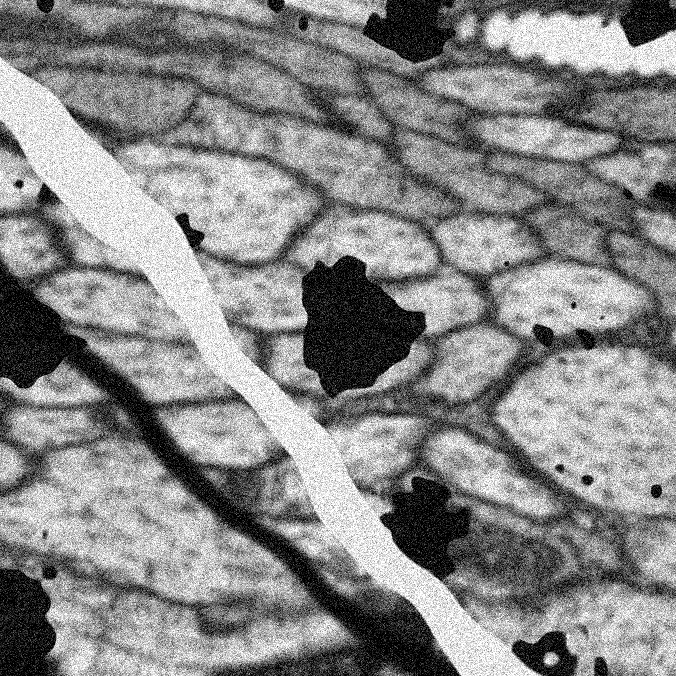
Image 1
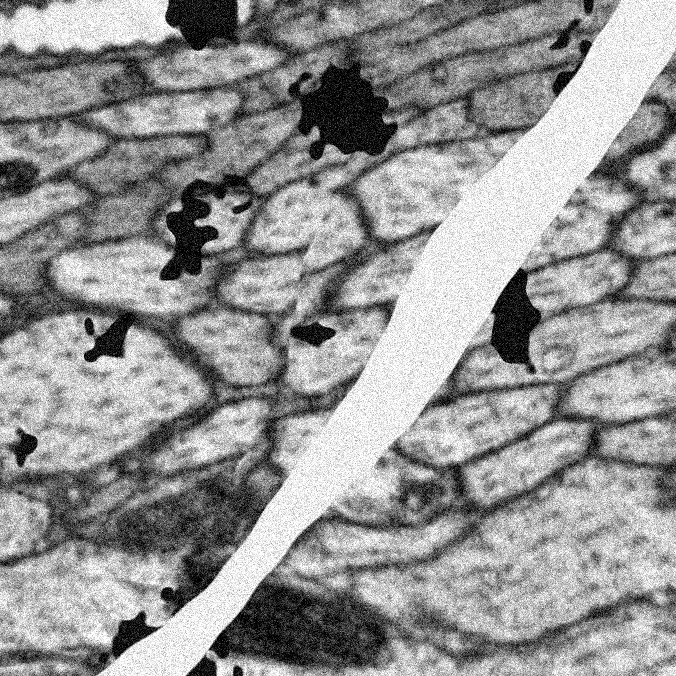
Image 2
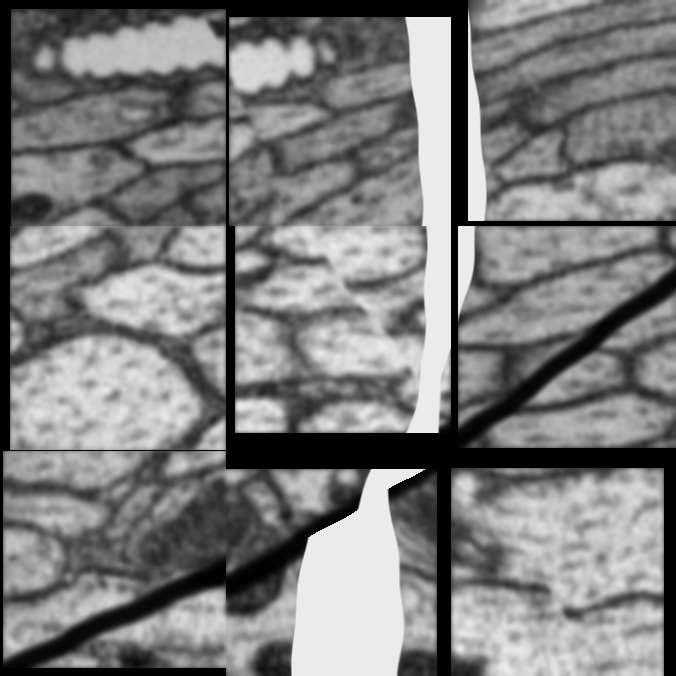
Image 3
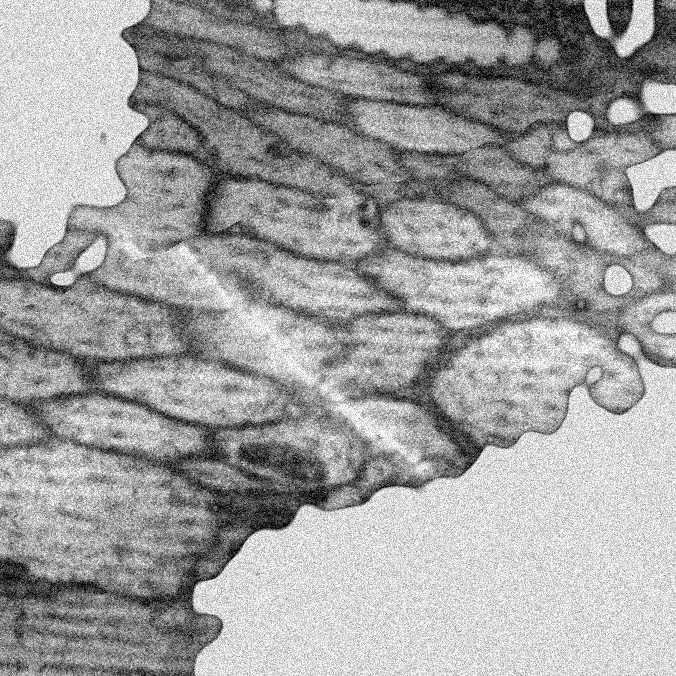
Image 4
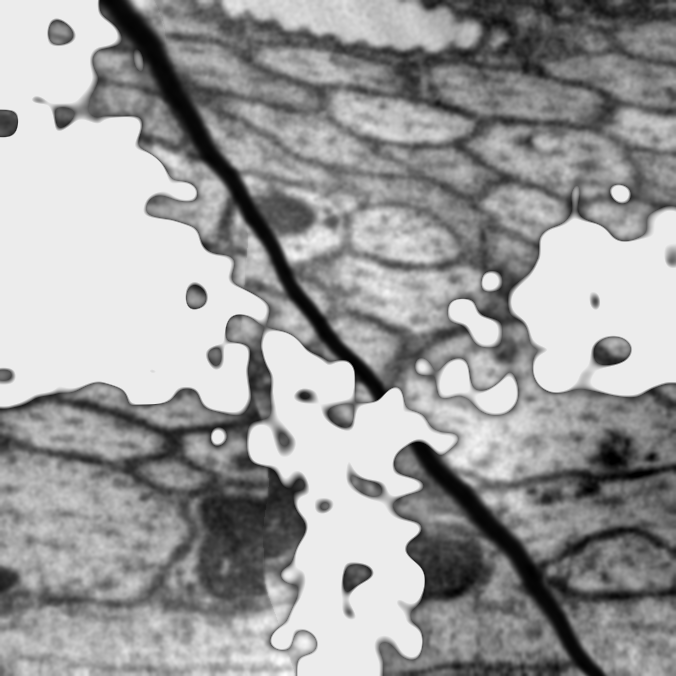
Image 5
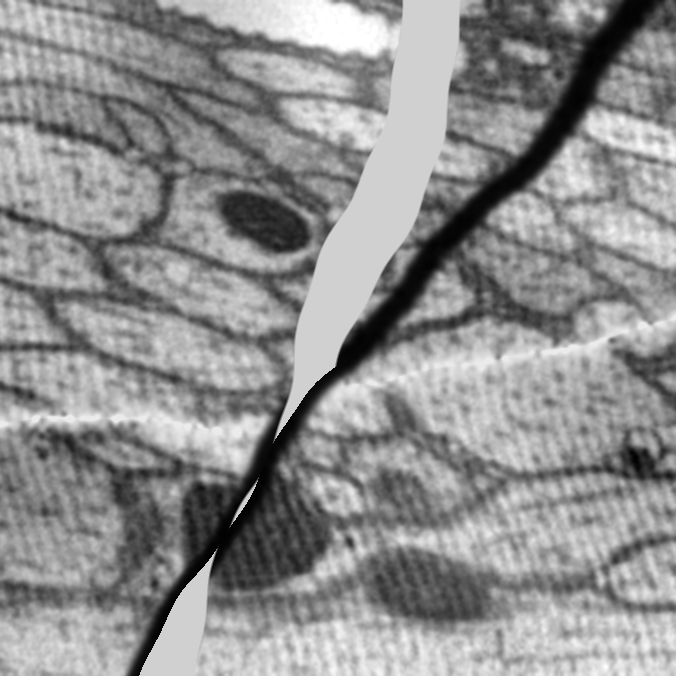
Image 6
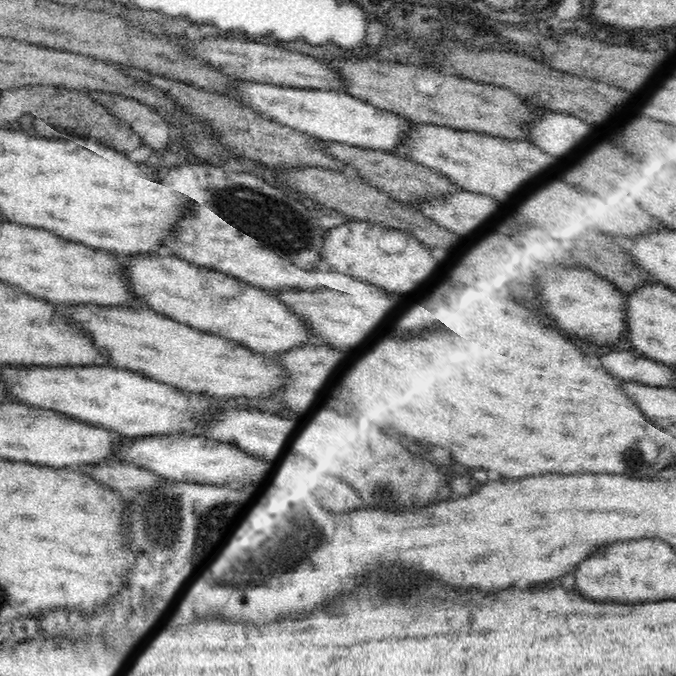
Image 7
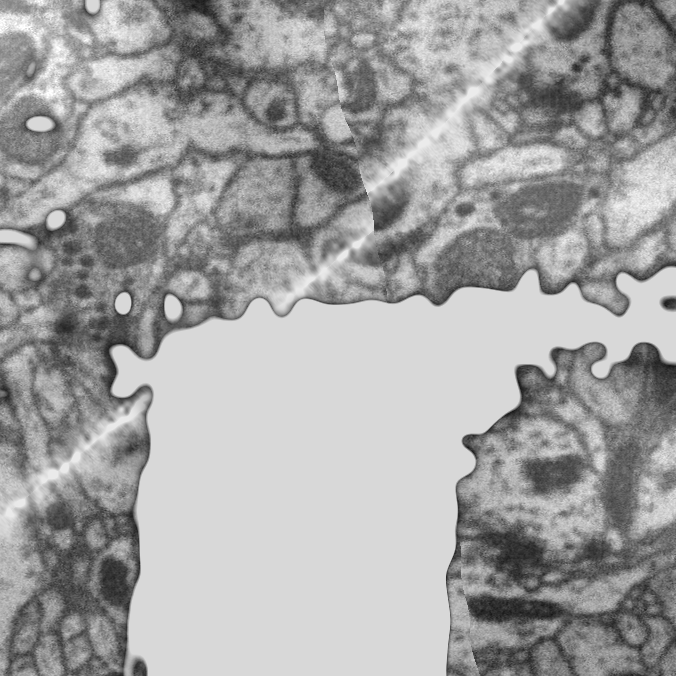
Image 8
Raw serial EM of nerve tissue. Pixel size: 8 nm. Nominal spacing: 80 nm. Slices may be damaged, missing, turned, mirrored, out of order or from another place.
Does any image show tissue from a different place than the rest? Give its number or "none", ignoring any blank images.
8

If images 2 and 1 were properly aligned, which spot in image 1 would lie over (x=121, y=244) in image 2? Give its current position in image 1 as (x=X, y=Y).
(x=551, y=266)

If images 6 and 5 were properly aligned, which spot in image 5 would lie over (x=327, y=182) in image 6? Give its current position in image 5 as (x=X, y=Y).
(x=334, y=169)

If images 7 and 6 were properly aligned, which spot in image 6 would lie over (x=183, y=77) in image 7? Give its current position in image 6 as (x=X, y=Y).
(x=173, y=79)

